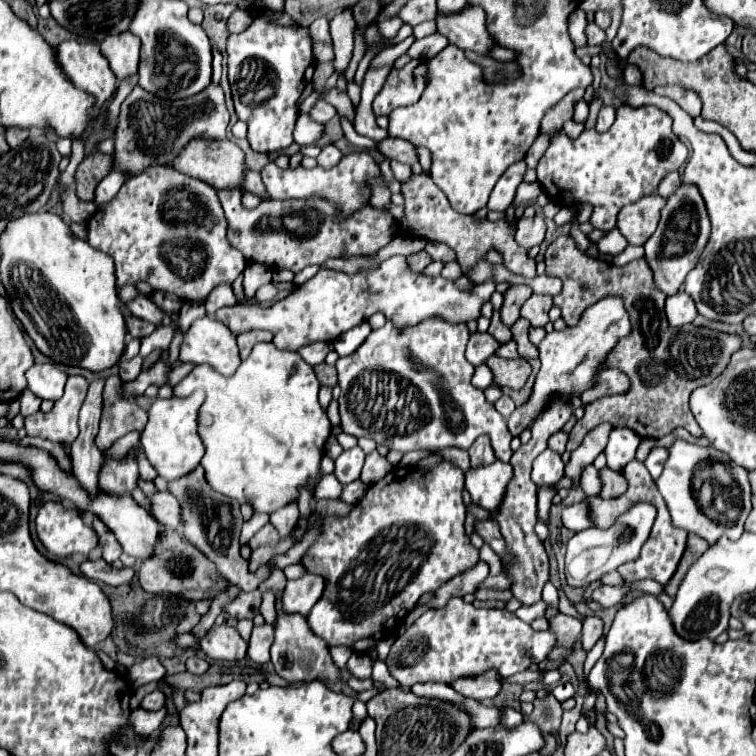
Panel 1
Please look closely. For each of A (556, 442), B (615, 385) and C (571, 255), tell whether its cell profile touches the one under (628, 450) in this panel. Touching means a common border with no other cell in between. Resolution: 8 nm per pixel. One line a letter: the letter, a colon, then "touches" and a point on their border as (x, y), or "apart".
A: apart
B: apart
C: touches (630, 430)

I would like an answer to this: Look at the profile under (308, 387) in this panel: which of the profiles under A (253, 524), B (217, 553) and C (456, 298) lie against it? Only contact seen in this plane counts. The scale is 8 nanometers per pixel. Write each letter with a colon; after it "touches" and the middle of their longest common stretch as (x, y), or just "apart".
A: touches (262, 512)
B: touches (215, 490)
C: touches (281, 348)

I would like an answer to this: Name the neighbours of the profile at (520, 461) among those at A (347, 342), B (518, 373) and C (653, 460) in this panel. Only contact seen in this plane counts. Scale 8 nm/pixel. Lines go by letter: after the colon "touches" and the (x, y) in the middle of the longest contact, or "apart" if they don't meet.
A: apart
B: apart
C: apart

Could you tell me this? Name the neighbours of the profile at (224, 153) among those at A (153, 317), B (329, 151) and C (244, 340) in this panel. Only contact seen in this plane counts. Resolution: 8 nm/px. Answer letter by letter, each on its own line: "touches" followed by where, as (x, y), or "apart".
A: apart
B: apart
C: apart

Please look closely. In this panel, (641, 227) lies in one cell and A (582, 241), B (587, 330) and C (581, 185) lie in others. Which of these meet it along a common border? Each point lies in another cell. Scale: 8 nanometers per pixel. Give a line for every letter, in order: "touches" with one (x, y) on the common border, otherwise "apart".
A: apart
B: apart
C: touches (630, 203)

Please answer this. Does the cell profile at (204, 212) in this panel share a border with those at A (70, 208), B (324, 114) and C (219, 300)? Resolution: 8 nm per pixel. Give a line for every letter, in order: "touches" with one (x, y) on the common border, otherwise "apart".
A: touches (93, 214)
B: apart
C: touches (217, 286)

